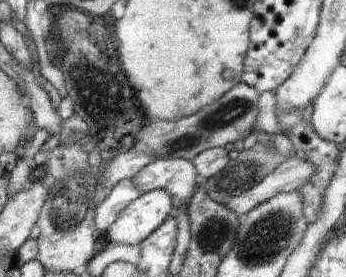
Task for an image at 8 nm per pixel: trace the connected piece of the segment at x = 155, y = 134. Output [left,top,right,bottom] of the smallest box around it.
[128,83,260,162]

